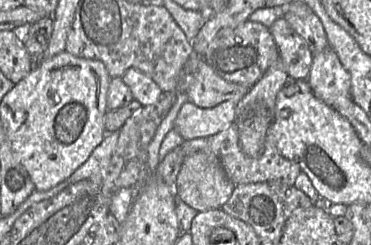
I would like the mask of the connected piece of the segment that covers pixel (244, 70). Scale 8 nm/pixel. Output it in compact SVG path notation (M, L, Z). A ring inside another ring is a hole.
M250 19L241 23L233 31L226 31L207 47L203 60L228 82L253 86L280 58L279 50L269 28Z

